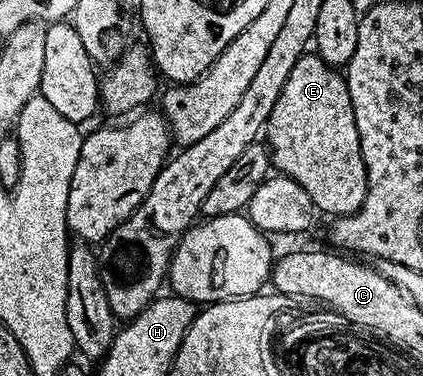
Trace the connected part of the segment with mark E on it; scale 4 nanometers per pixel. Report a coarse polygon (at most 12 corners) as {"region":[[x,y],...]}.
{"region":[[307,52],[266,122],[273,169],[356,213],[366,169],[346,79]]}

